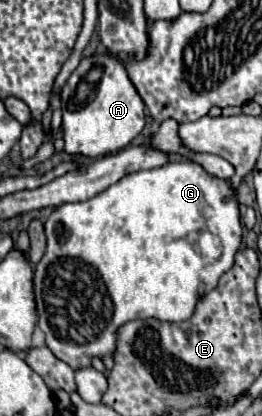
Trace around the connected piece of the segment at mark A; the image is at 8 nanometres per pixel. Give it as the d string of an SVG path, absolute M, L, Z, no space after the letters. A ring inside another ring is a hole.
M98 47L92 55L84 57L78 69L68 77L62 87L62 111L64 111L64 151L70 155L108 155L124 149L144 129L144 101L136 87L128 79L126 63L114 57L112 51ZM100 67L102 75L96 83L88 81L88 73Z

